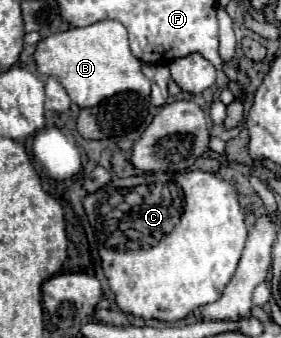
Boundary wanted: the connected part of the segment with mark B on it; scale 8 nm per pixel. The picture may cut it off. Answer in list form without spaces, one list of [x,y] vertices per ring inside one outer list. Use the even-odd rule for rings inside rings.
[[[102,20],[86,28],[70,28],[66,32],[50,34],[36,44],[34,60],[40,74],[58,76],[70,100],[80,108],[92,108],[126,90],[134,90],[144,96],[151,91],[150,80],[142,74],[142,62],[130,52],[126,28],[116,20]]]

